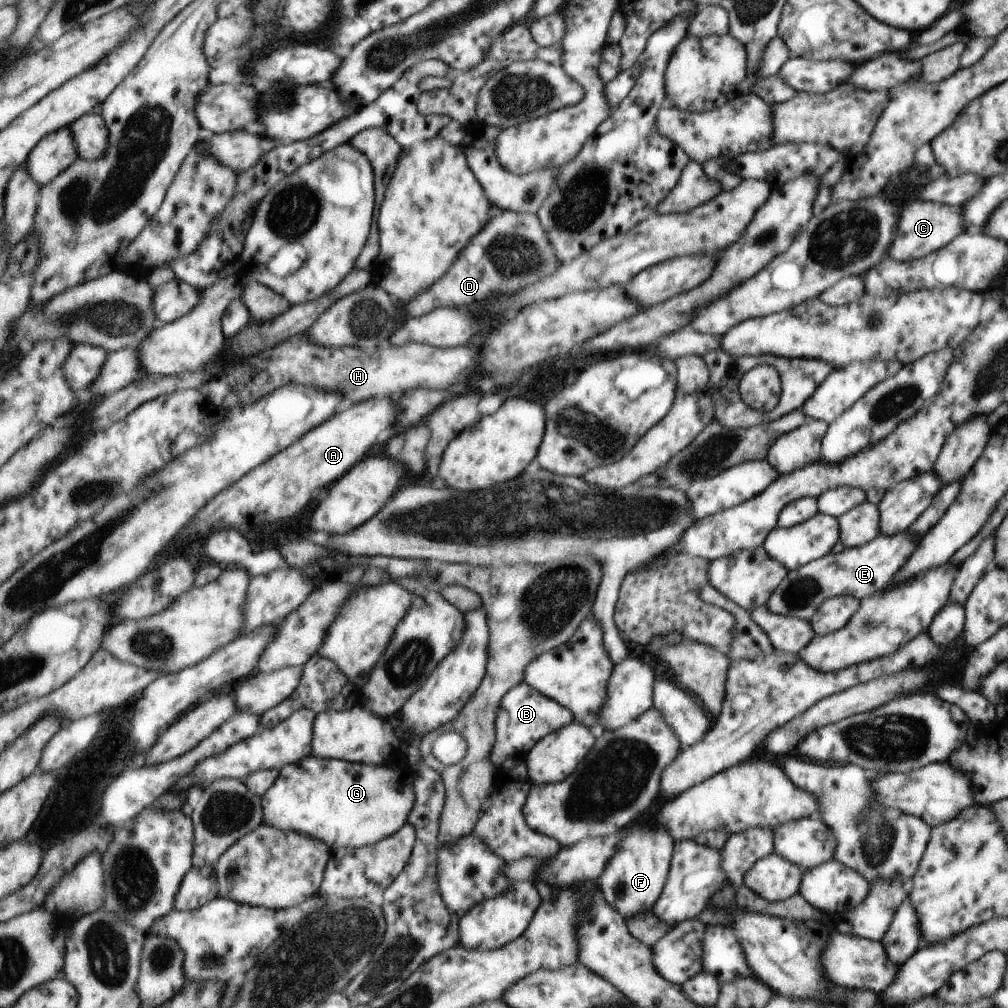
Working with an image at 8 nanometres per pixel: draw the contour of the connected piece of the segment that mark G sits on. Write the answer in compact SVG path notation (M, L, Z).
M315 754L282 768L275 784L262 795L264 823L320 838L332 850L339 847L364 847L393 836L407 824L415 803L415 780L411 778L405 782L398 768L321 758Z

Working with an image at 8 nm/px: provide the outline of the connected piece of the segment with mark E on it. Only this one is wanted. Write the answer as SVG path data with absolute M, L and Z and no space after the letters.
M907 532L879 534L860 547L844 547L839 553L827 553L825 557L790 570L785 580L770 594L765 605L773 614L809 621L818 606L831 597L849 595L860 601L865 597L877 595L887 588L890 578L897 574L907 557L913 554L918 540Z

